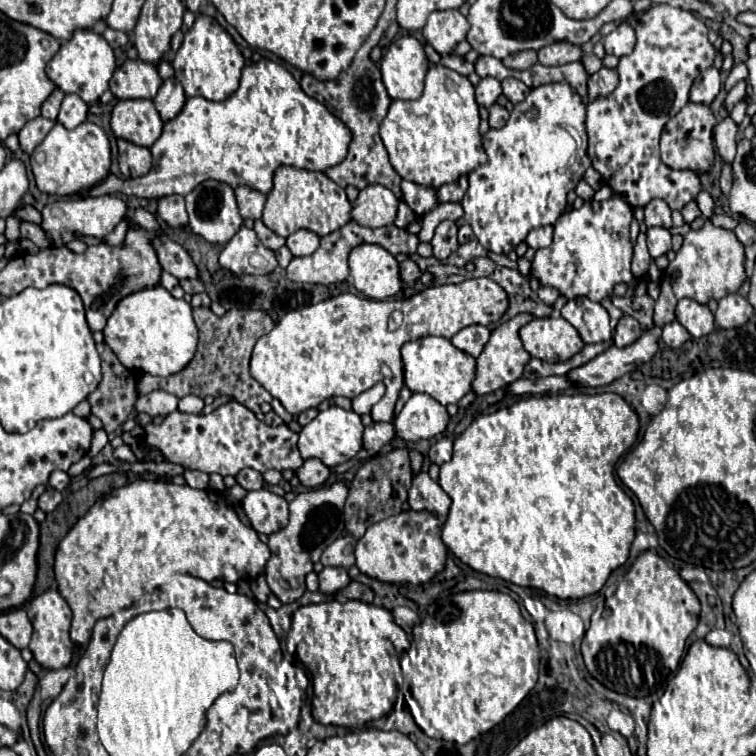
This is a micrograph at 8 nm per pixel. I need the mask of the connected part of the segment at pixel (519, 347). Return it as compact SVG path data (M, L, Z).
M517 314L515 318L507 320L505 324L501 324L499 328L495 328L491 332L491 338L489 342L485 344L485 350L481 352L481 356L477 358L477 368L475 368L475 378L471 382L471 390L477 394L477 396L483 396L483 394L489 394L489 392L495 392L503 386L509 386L511 382L519 380L523 376L523 368L525 364L531 360L529 352L525 352L521 340L519 340L519 328L525 326L527 322L531 322L531 314Z

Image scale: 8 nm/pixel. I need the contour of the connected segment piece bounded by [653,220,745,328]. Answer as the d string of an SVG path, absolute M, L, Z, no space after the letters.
M707 220L703 228L687 232L675 260L663 272L663 278L659 284L661 296L655 302L655 314L653 314L655 326L663 328L665 324L675 320L675 306L681 298L691 298L691 300L697 300L699 304L707 304L709 298L721 300L723 296L737 292L737 288L745 280L743 264L745 264L743 244L737 240L733 230L713 226Z

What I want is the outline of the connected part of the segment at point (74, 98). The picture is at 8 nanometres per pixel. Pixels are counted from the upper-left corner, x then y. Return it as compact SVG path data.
M67 94L63 98L57 122L63 124L65 128L75 128L85 120L87 120L87 104L77 94Z

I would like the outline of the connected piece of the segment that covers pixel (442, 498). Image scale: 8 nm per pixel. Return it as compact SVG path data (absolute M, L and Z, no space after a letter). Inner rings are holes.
M419 472L413 478L413 486L409 490L409 506L413 510L427 510L437 516L447 516L451 506L451 498L443 492L443 488L429 478L427 472Z

